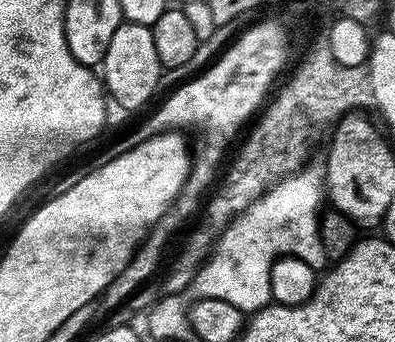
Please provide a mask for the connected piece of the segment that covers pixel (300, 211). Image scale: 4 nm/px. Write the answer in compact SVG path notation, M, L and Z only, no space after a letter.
M310 167L271 184L256 203L234 217L218 237L209 261L196 274L192 285L195 297L220 298L232 302L244 314L253 314L271 303L270 271L279 256L306 259L315 270L327 267L318 229L318 207L324 204L324 172L321 167Z

